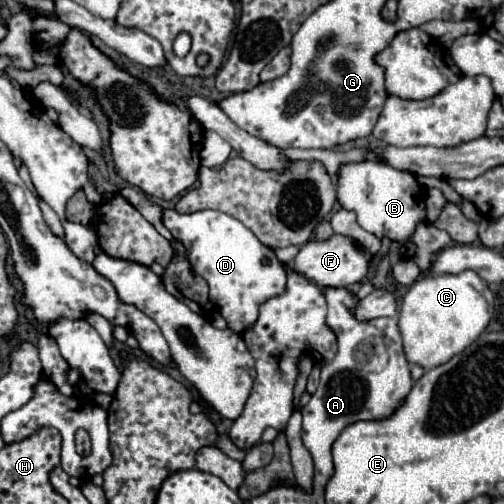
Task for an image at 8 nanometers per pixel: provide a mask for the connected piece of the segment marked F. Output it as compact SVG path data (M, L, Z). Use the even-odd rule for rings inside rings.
M331 235L325 241L307 241L293 261L293 271L301 273L305 279L315 283L317 287L349 287L359 283L369 271L371 255L363 253L349 237Z

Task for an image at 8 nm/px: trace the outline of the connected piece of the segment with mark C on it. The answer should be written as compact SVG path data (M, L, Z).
M467 269L457 275L425 275L409 287L399 311L399 329L409 363L433 369L477 341L489 325L489 303L475 287L477 283L483 279Z

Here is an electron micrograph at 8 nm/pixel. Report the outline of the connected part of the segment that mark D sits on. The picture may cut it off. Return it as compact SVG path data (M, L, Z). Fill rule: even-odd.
M165 209L163 223L175 239L183 241L193 269L209 283L209 297L213 305L219 309L223 319L229 323L229 329L233 329L235 333L241 335L243 331L253 327L259 317L259 307L271 297L285 293L285 265L277 259L271 247L263 245L255 237L255 233L251 233L251 229L247 229L235 217L213 209L191 215L181 215L173 209ZM265 257L271 261L269 265L263 263Z

